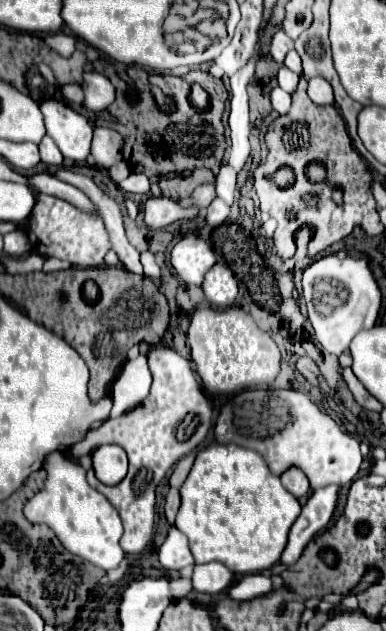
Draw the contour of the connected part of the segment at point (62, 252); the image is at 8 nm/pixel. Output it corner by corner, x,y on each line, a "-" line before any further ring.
48,194
36,196
36,204
28,216
26,230
28,230
28,240
32,242
32,248
38,254
66,260
72,266
82,266
82,268
102,266
104,256
110,250
108,232
100,216
90,216
74,208
70,202

